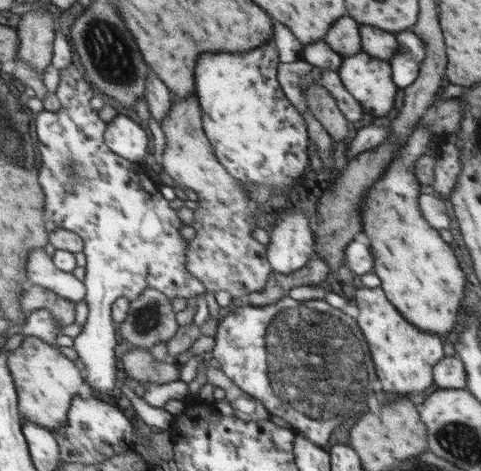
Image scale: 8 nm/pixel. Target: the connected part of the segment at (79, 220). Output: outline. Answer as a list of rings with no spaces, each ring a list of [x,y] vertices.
[[[75,63],[60,75],[60,83],[56,94],[63,104],[59,112],[43,110],[33,118],[34,139],[39,163],[43,163],[39,179],[45,191],[45,217],[56,224],[57,228],[65,228],[78,233],[85,242],[86,255],[86,303],[88,320],[80,333],[74,338],[73,348],[86,365],[85,379],[96,397],[111,394],[119,370],[122,368],[117,359],[117,327],[111,319],[111,307],[119,297],[137,299],[146,289],[153,288],[174,297],[196,297],[206,291],[201,280],[190,274],[186,267],[186,245],[188,241],[179,235],[180,219],[169,203],[161,197],[157,187],[149,181],[149,177],[137,174],[135,162],[125,159],[114,152],[105,141],[108,123],[101,119],[99,111],[93,109],[91,99],[95,97],[93,84],[87,81],[86,75],[79,71]]]

